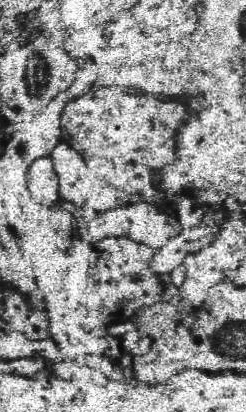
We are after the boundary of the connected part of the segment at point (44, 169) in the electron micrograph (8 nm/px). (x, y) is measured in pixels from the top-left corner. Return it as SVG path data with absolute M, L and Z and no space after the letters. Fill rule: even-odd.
M37 159L31 169L27 169L27 181L37 205L51 205L59 199L59 183L51 159Z

